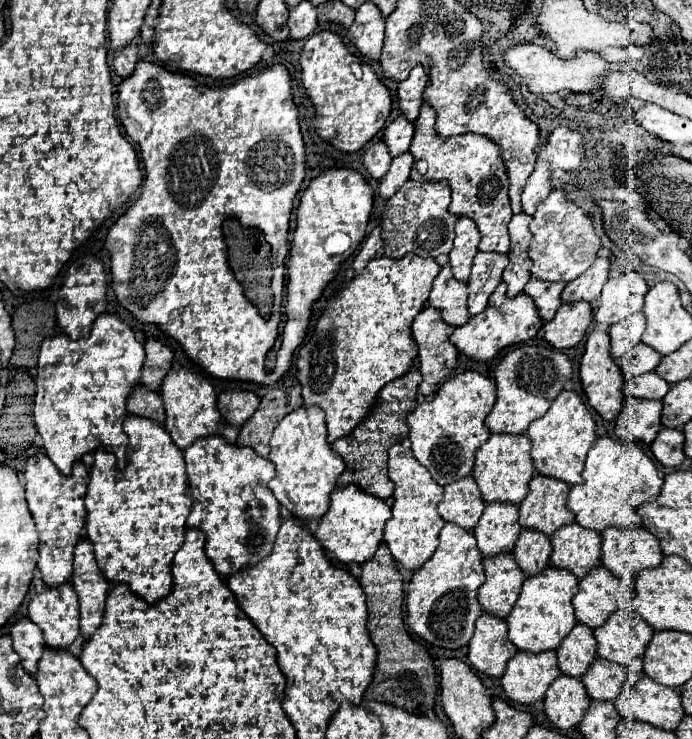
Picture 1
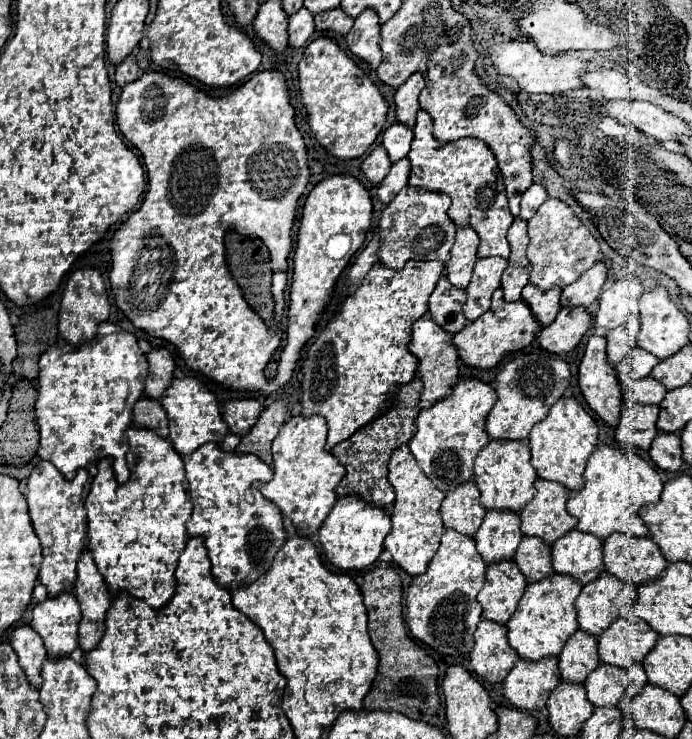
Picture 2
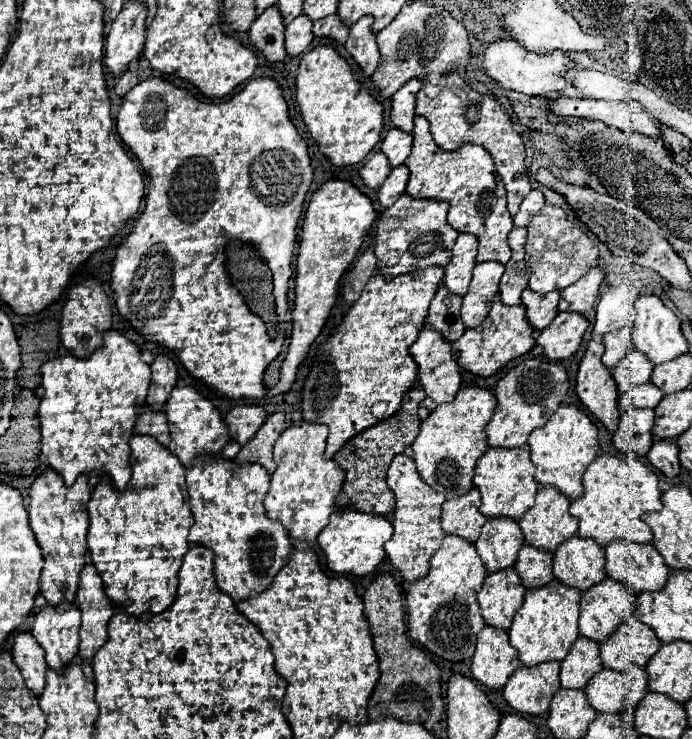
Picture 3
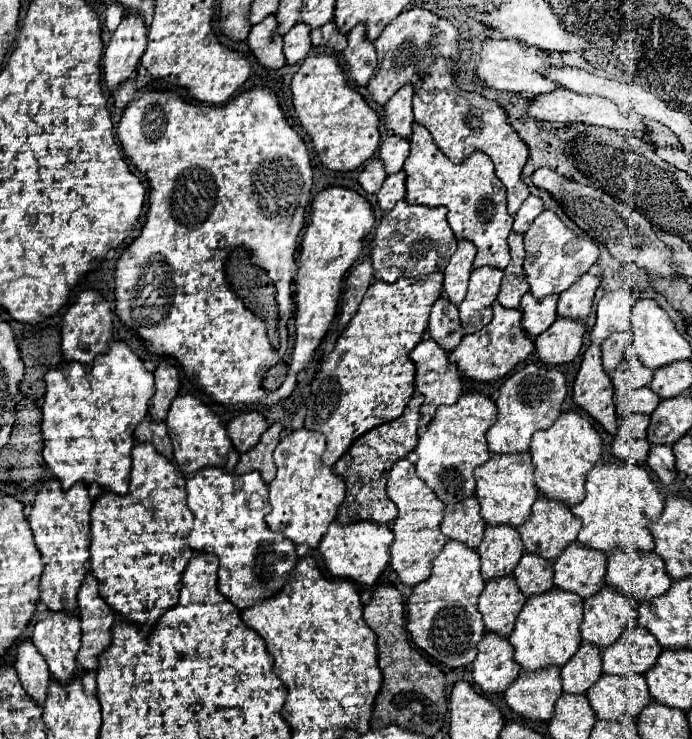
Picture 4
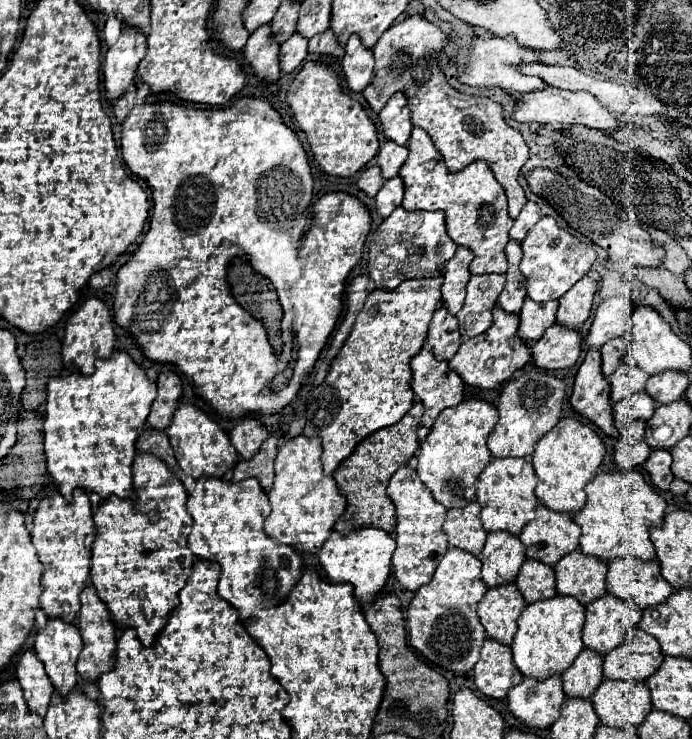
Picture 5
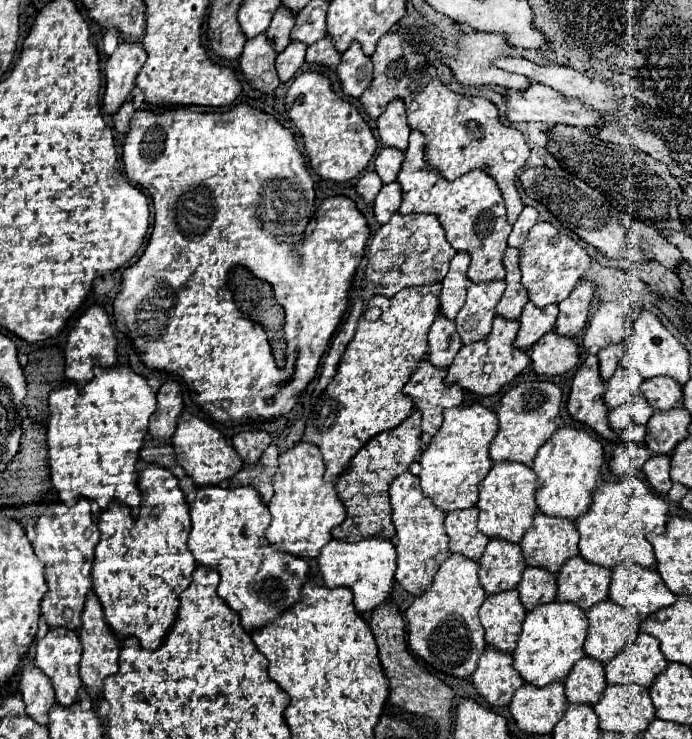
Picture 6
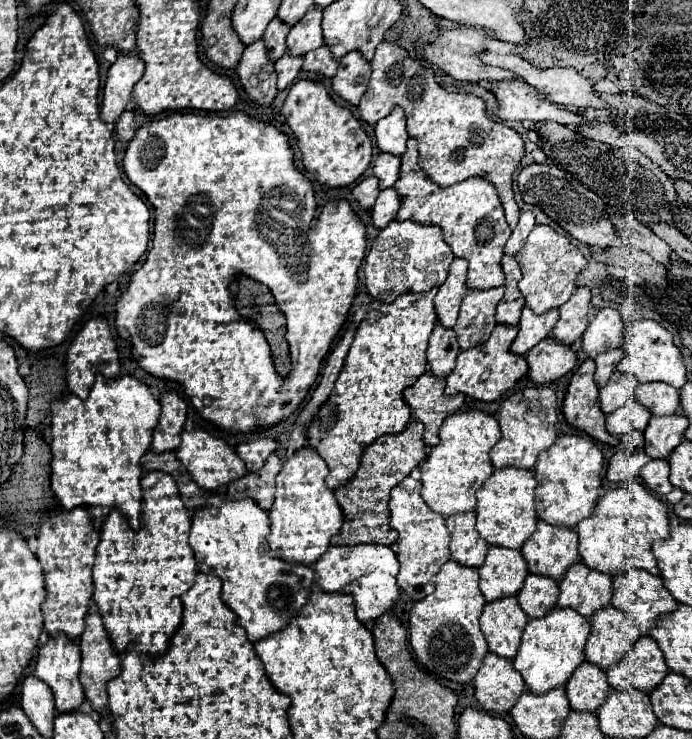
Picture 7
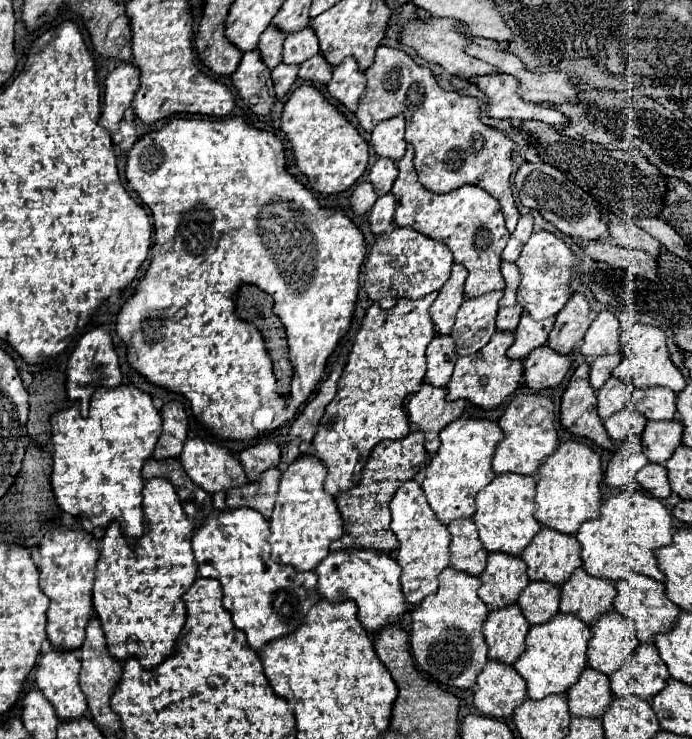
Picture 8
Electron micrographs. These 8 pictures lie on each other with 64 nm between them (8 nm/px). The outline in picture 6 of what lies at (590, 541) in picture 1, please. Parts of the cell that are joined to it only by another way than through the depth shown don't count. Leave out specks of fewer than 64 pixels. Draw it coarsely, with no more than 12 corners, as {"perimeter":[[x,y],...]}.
{"perimeter":[[570,558],[560,602],[588,610],[608,600],[610,570]]}

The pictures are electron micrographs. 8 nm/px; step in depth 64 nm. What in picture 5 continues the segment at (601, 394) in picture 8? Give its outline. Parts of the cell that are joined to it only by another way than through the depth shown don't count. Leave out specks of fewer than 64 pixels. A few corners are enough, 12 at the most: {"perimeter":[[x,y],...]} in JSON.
{"perimeter":[[620,364],[608,378],[610,402],[642,392],[648,376]]}

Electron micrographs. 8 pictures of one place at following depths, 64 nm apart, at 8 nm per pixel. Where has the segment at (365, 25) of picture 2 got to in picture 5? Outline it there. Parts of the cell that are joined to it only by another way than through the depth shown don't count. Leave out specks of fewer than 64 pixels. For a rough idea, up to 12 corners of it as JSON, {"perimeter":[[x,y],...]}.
{"perimeter":[[358,36],[346,44],[342,74],[362,92],[374,72],[372,50]]}

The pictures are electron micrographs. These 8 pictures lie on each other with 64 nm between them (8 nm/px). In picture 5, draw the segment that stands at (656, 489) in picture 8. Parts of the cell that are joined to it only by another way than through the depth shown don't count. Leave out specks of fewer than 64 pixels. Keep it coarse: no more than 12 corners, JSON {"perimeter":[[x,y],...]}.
{"perimeter":[[652,450],[644,470],[660,490],[674,480],[668,450]]}

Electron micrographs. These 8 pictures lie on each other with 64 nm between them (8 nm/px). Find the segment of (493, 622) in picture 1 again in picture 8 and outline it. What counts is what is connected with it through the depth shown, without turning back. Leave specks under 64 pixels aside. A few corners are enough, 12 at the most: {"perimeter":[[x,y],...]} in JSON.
{"perimeter":[[488,660],[474,706],[484,716],[510,718],[526,700],[518,672]]}

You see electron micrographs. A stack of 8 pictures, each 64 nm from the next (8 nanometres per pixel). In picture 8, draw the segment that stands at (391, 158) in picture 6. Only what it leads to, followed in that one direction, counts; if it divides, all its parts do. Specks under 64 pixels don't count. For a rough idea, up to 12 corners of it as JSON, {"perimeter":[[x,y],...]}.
{"perimeter":[[378,158],[368,180],[378,196],[390,192],[396,162]]}

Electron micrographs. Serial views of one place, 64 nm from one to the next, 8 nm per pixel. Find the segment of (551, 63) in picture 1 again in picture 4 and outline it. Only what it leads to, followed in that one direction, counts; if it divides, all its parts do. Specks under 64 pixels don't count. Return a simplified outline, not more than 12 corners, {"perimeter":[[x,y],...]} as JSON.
{"perimeter":[[486,40],[474,76],[496,90],[538,96],[558,88],[540,72],[550,52]]}

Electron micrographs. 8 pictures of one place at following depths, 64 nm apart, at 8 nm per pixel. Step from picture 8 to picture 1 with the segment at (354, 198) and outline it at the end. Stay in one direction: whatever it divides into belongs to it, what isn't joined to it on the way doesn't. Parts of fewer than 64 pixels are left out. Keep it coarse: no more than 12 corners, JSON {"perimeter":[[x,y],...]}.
{"perimeter":[[384,140],[374,142],[362,164],[374,180],[380,180],[392,162]]}

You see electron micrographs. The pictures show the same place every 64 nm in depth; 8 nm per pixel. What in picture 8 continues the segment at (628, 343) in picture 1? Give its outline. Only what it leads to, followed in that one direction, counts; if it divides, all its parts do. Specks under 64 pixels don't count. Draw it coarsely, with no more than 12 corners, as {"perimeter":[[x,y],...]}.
{"perimeter":[[620,354],[596,356],[590,364],[590,384],[602,388],[618,366]]}

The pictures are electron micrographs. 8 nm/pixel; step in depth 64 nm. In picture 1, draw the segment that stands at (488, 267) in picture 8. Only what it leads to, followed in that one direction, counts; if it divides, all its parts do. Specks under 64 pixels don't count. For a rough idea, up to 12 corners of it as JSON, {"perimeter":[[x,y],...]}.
{"perimeter":[[422,104],[410,146],[420,182],[448,182],[480,252],[508,254],[508,176],[484,136],[440,138]]}

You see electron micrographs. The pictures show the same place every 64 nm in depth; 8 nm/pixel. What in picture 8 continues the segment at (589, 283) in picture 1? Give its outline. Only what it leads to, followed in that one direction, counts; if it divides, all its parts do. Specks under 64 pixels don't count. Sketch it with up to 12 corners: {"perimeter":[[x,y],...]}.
{"perimeter":[[584,294],[558,312],[548,346],[570,354],[590,326]]}

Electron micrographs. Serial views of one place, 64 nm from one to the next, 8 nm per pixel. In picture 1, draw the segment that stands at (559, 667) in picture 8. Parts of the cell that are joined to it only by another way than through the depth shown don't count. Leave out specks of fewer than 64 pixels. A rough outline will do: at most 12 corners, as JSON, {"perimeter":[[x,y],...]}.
{"perimeter":[[546,568],[524,580],[508,640],[556,650],[578,624],[578,578]]}

